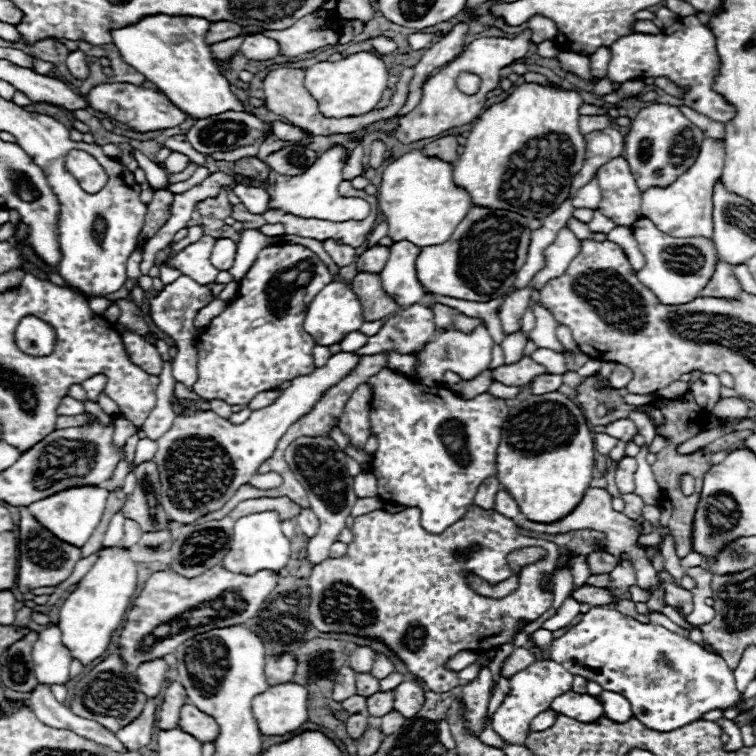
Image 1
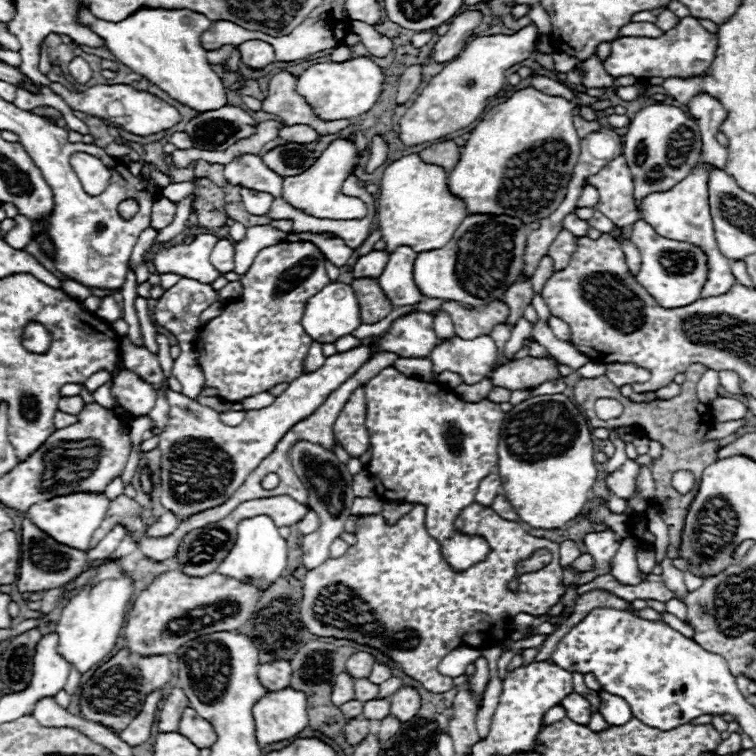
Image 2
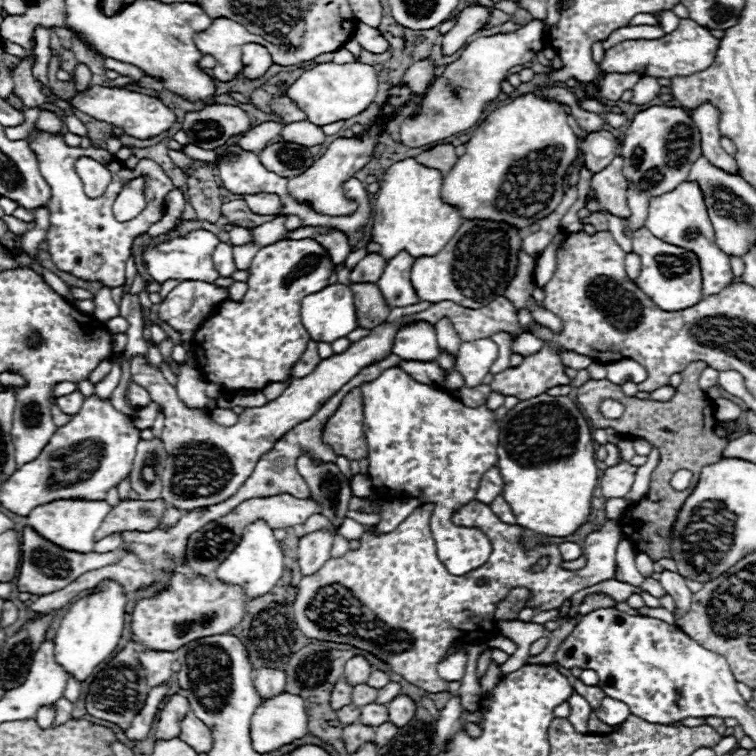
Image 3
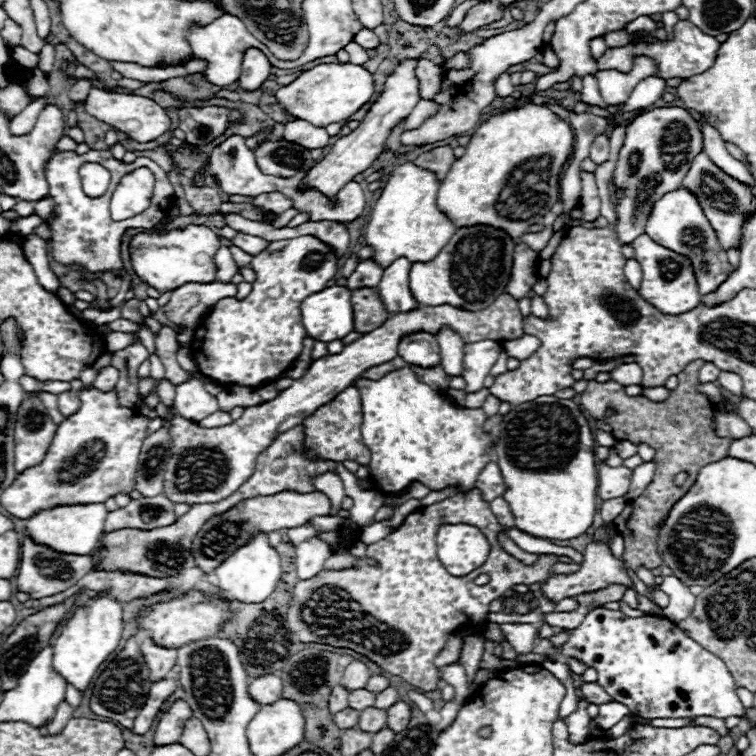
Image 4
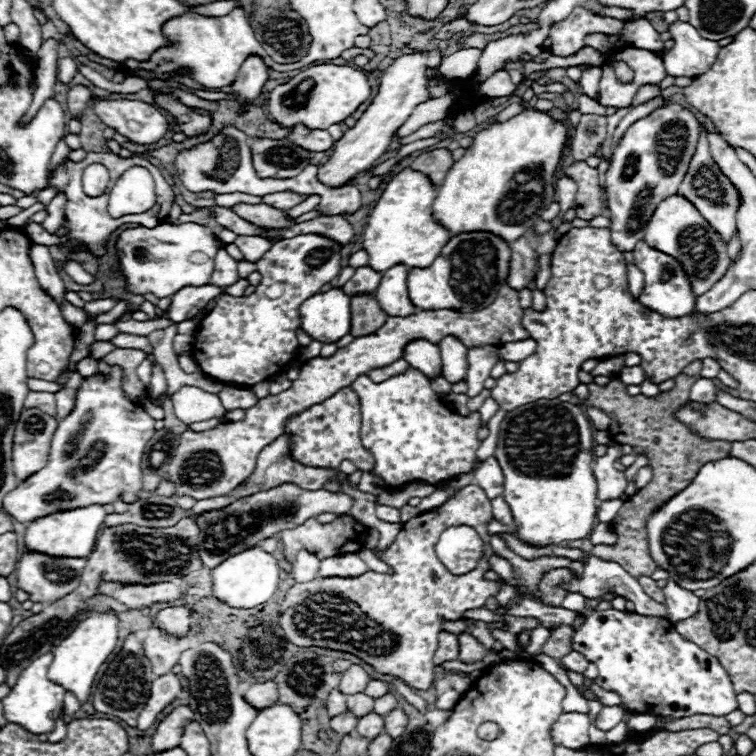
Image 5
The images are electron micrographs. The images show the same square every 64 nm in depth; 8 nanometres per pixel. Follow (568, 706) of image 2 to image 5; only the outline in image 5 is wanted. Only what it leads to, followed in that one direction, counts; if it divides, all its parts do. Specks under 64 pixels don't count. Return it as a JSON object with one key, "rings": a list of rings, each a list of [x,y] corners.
{"rings":[[[568,712],[558,718],[552,726],[552,740],[554,744],[564,744],[568,748],[582,748],[588,744],[588,728],[590,718],[588,714]]]}

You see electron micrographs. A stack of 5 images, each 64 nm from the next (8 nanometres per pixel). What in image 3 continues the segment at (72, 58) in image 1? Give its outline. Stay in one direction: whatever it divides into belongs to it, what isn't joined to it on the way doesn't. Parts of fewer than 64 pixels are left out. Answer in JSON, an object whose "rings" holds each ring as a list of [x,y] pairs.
{"rings":[[[78,62],[76,68],[74,68],[74,72],[72,72],[72,76],[74,76],[74,84],[76,84],[76,90],[78,90],[78,92],[84,92],[84,90],[90,86],[92,72],[90,72],[90,68],[88,68],[86,64]]]}

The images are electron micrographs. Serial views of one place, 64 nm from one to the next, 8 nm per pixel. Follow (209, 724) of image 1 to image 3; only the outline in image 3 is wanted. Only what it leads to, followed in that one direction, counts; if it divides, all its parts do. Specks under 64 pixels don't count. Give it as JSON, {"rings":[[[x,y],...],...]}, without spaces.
{"rings":[[[192,710],[180,722],[180,738],[196,752],[208,752],[212,748],[212,732],[204,722],[200,722],[200,718],[196,718]]]}

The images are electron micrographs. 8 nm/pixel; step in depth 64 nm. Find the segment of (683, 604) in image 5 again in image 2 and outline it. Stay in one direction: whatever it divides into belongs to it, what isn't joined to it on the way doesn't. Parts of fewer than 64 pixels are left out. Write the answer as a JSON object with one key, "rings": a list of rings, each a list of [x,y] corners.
{"rings":[[[664,558],[662,560],[662,576],[666,580],[666,586],[670,590],[674,590],[680,598],[684,598],[688,594],[686,586],[684,586],[684,578],[682,578],[682,570],[678,570],[674,564],[672,564],[672,558]]]}

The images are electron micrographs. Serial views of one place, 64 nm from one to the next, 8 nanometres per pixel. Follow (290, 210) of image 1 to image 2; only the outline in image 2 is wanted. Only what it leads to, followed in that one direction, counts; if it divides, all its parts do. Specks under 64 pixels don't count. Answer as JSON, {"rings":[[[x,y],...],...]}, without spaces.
{"rings":[[[334,140],[322,156],[304,172],[300,174],[302,180],[284,178],[282,182],[282,200],[288,202],[292,208],[302,210],[304,214],[312,214],[316,218],[364,218],[368,214],[368,208],[358,198],[342,196],[340,188],[342,182],[348,178],[350,170],[356,164],[356,146],[346,140]]]}

